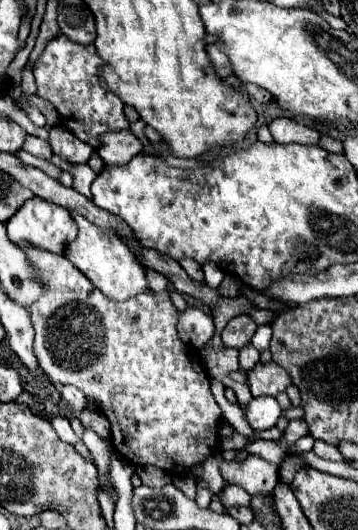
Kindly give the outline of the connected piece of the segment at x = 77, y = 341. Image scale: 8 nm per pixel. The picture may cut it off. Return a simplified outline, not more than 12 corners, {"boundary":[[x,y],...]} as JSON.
{"boundary":[[64,256],[30,318],[48,378],[114,450],[178,474],[220,408],[170,292],[114,302]]}

